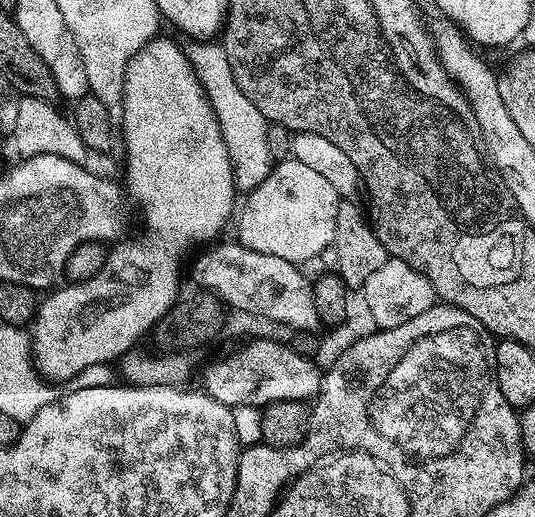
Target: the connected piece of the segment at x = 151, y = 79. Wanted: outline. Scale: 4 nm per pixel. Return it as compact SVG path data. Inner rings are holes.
M163 36L152 39L147 48L139 51L138 56L126 68L124 138L127 141L126 189L130 197L132 194L139 201L152 232L159 237L159 242L164 247L133 246L128 240L120 241L114 247L116 250L112 249L108 253L105 268L101 268L97 276L84 282L60 285L46 295L47 299L44 297L40 301L29 337L36 371L48 383L70 383L90 365L114 363L134 347L131 345L142 334L150 335L155 325L170 312L180 297L179 262L171 250L181 249L186 242L207 244L218 239L223 225L230 218L232 221L233 211L236 209L235 177L231 172L231 161L211 102L199 83L186 51L173 41L163 39Z

